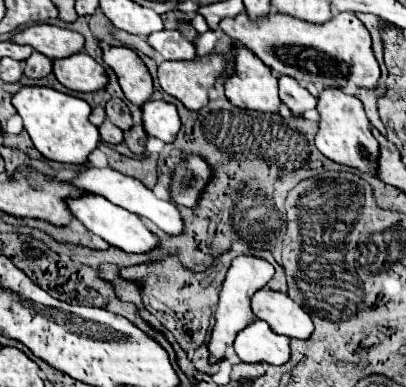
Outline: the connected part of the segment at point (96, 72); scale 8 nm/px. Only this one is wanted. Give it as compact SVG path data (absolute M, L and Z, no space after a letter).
M75 53L71 57L53 61L53 73L67 89L79 93L99 91L109 85L105 69L87 53Z

